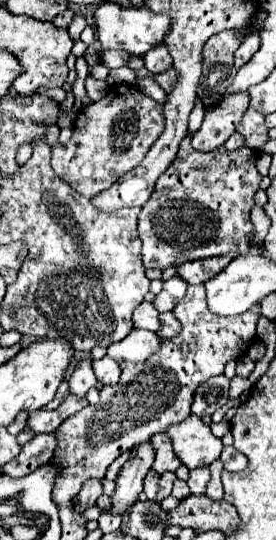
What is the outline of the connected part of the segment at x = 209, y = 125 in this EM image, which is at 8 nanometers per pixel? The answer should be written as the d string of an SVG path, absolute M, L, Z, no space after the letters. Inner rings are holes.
M247 91L225 95L215 109L205 113L201 129L191 137L191 145L197 151L213 151L221 147L235 133L243 113L249 107L249 99L251 97Z

